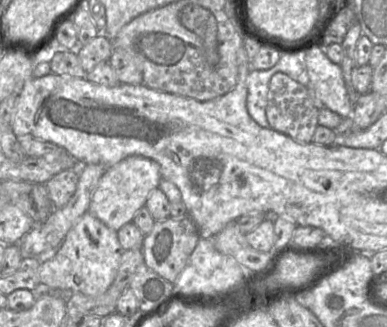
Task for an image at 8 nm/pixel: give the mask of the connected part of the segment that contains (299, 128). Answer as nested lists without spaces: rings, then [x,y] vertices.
[[[275,73],[269,82],[266,117],[271,129],[280,132],[296,142],[311,143],[318,124],[319,109],[313,104],[305,85],[283,73]]]

